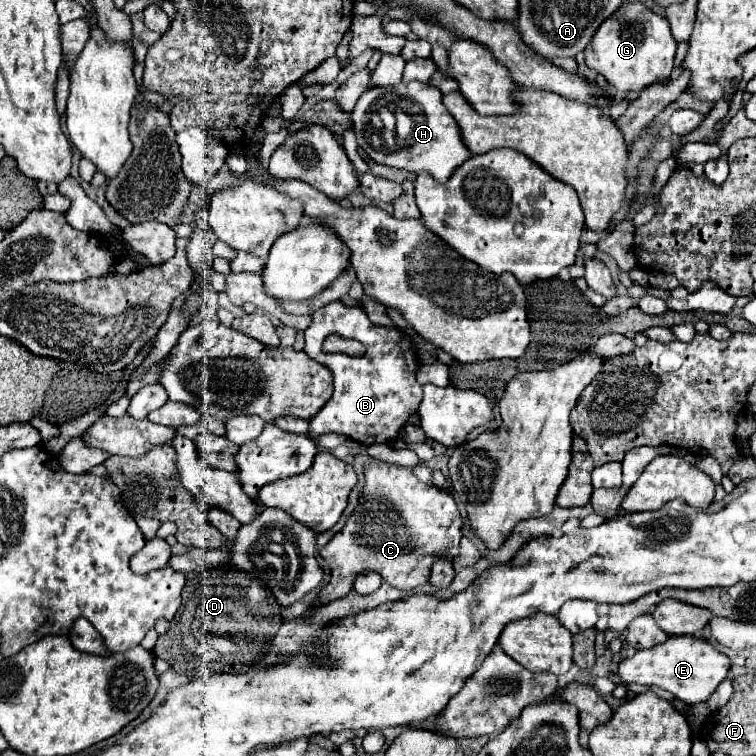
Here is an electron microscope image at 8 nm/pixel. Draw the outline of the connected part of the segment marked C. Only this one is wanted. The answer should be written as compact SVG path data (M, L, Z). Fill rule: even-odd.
M375 460L369 462L359 506L321 550L321 556L331 568L331 580L321 588L315 604L345 596L353 586L353 576L361 570L379 572L385 582L399 590L425 584L437 556L455 558L459 554L461 526L463 520L451 494L433 484L417 482L417 476L409 468Z

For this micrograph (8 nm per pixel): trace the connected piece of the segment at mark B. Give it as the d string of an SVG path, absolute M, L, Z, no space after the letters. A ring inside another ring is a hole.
M331 302L327 306L323 306L321 310L313 312L311 314L313 322L311 326L305 330L305 352L325 364L327 368L333 370L333 378L335 378L335 390L333 390L333 396L331 400L325 404L325 408L321 408L321 412L317 412L317 416L313 416L309 420L309 438L317 440L319 436L323 434L343 434L355 442L371 442L371 436L377 438L377 436L399 436L403 426L407 424L407 420L417 414L419 410L419 404L421 404L421 398L423 398L423 388L421 384L415 380L415 372L419 368L419 358L417 358L417 350L413 346L413 342L399 330L389 330L389 328L383 328L383 326L375 326L369 316L365 314L365 310L361 308L353 308L353 306L347 306L343 302ZM329 334L341 334L343 338L355 338L359 340L367 350L363 356L347 356L347 354L327 354L323 352L323 342Z

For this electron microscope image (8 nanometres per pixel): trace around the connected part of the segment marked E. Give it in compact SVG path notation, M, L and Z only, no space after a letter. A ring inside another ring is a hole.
M671 636L667 642L647 650L637 650L617 666L617 678L629 686L657 686L671 692L681 702L693 706L705 702L729 672L729 658L713 648L707 640L695 636Z

